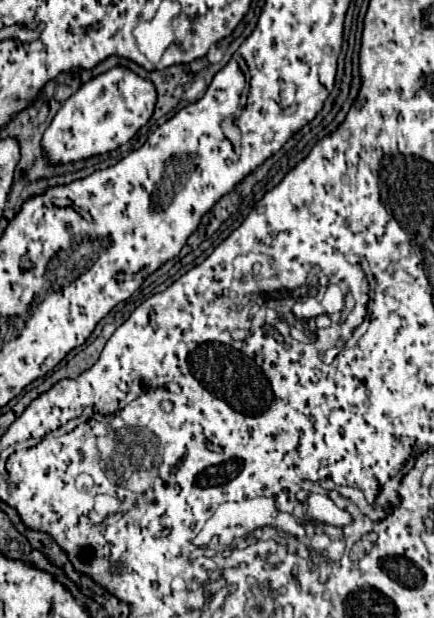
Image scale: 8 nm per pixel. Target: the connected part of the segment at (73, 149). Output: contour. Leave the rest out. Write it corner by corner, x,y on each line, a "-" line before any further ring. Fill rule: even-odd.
115,67
87,81
63,107
43,135
43,155
49,165
83,161
95,155
109,153
127,143
153,115
155,87
151,81
137,77
133,71

